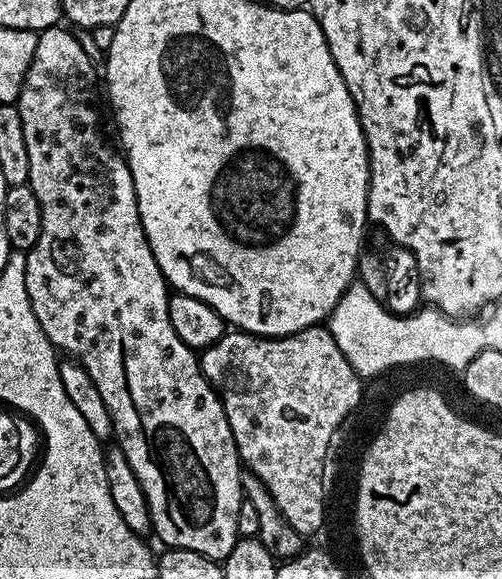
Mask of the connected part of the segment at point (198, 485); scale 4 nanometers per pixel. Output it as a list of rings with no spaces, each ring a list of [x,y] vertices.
[[[64,26],[49,27],[40,32],[35,45],[35,57],[31,57],[31,69],[27,69],[27,81],[23,81],[21,96],[16,107],[23,117],[23,137],[27,141],[27,154],[31,160],[31,173],[27,186],[39,197],[39,209],[43,213],[43,229],[39,233],[39,241],[27,252],[27,297],[31,301],[31,309],[43,329],[43,333],[51,340],[54,348],[66,356],[72,357],[91,373],[91,381],[99,389],[107,409],[111,413],[113,433],[116,442],[123,449],[127,461],[131,461],[131,469],[135,469],[135,477],[139,477],[139,485],[143,485],[143,493],[151,509],[153,522],[152,534],[158,535],[169,549],[194,551],[206,555],[209,559],[223,561],[231,553],[238,541],[237,518],[239,505],[243,498],[241,489],[241,473],[243,464],[237,456],[235,437],[231,433],[231,425],[225,416],[221,397],[212,385],[205,380],[201,371],[198,356],[193,348],[179,341],[179,333],[175,333],[169,316],[169,297],[171,288],[164,273],[153,256],[151,245],[145,236],[145,230],[139,217],[135,185],[131,177],[129,164],[124,154],[116,146],[105,140],[101,132],[101,115],[97,112],[97,83],[99,87],[99,71],[93,68],[93,59],[85,52],[85,47],[72,35],[72,30],[64,31]]]

